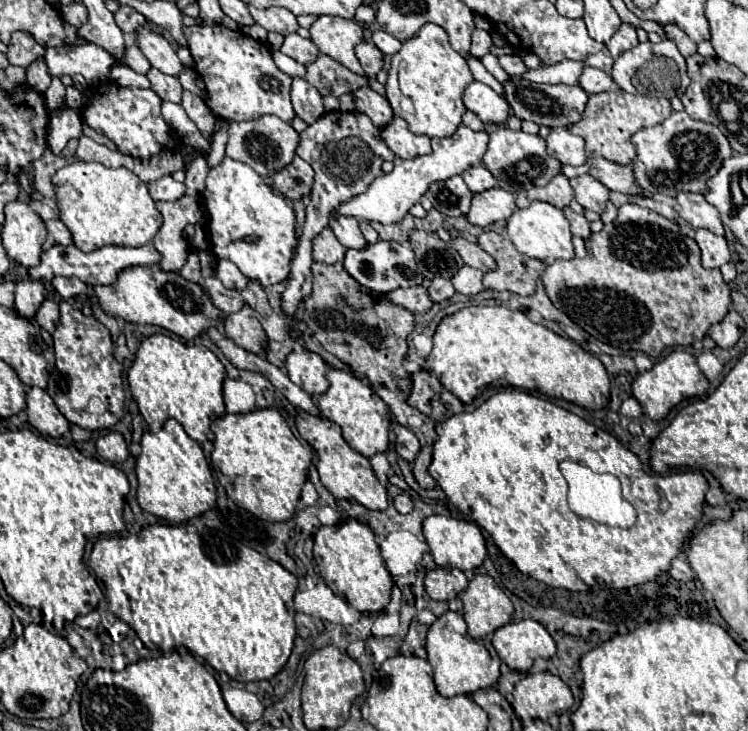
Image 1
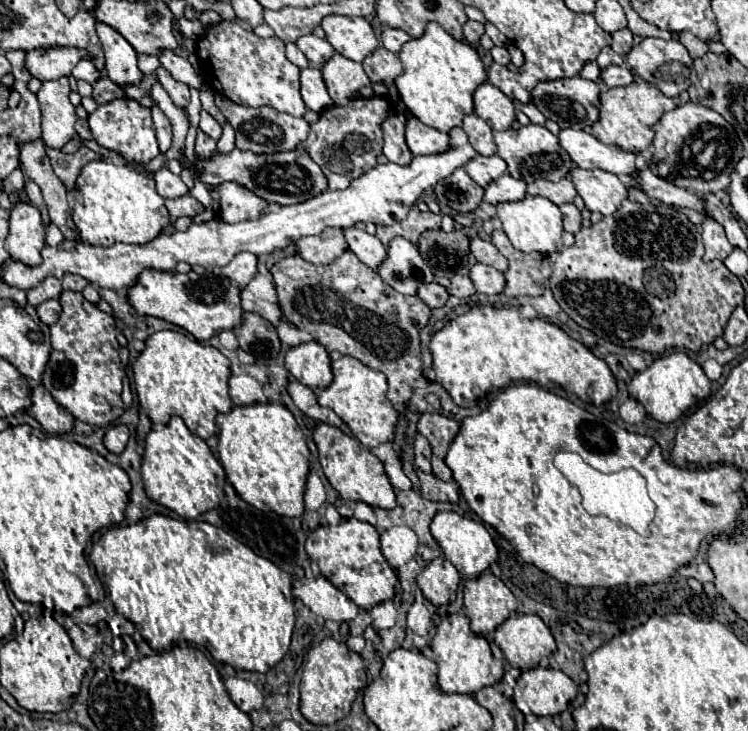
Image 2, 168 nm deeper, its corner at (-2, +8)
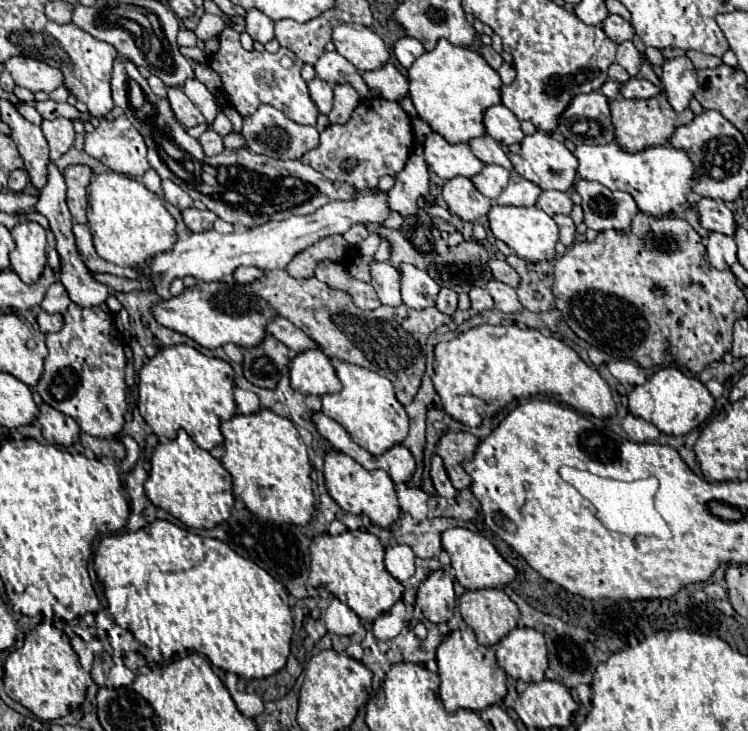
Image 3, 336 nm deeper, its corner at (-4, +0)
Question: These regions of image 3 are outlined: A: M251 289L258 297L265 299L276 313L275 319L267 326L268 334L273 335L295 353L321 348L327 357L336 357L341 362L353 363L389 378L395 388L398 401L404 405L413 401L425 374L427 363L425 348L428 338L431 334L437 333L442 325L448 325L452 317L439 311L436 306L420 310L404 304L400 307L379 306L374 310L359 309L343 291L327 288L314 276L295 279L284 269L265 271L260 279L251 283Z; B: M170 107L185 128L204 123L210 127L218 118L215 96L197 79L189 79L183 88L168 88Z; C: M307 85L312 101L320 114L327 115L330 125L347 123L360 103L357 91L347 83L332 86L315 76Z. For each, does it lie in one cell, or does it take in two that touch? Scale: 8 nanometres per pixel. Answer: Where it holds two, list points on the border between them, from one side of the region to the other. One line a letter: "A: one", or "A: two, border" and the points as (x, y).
A: two, border (276, 315), (279, 314), (290, 320), (308, 334), (320, 347)
B: two, border (182, 88), (182, 92), (198, 109), (204, 120)
C: two, border (332, 86), (332, 106), (327, 115)

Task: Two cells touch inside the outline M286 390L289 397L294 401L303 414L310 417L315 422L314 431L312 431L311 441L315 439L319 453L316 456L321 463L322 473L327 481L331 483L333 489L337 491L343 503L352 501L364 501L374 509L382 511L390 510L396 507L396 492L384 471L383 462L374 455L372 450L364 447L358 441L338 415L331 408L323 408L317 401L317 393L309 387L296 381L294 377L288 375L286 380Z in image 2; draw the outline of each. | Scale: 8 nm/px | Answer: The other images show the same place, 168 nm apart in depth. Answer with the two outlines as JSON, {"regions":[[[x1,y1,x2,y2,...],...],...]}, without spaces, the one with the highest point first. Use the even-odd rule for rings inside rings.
{"regions":[[[288,375,286,380,286,390,289,397,294,401,303,414,314,420,315,423,323,422,342,429,344,433,352,436,352,432,338,415,331,408,323,408,317,401,317,393,309,387,296,381,294,377]],[[315,423,311,441,315,439,319,453,316,456,321,463,322,473,333,489,337,491,343,503,364,501,374,509,382,511,396,507,396,492,384,471,383,462,374,455,372,450,364,447,354,436,347,435,339,427,327,423]]]}

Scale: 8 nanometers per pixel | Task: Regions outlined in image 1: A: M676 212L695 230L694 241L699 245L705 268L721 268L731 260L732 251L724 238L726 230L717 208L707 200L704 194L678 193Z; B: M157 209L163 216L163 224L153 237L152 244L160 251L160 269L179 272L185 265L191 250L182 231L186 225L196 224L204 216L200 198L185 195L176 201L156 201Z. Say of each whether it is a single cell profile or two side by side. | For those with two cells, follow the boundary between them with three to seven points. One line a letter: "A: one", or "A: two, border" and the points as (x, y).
A: two, border (696, 230), (699, 227), (704, 227), (717, 235), (724, 236)
B: one

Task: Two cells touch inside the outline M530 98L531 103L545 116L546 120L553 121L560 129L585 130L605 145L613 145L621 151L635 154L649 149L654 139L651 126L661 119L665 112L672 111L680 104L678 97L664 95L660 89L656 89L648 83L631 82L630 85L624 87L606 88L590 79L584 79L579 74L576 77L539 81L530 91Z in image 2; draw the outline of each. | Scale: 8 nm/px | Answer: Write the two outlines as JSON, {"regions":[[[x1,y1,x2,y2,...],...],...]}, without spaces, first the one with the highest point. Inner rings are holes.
{"regions":[[[578,74,576,77,539,81,530,91,530,98,531,103,545,116,546,120,553,121,560,129,588,131,598,119,601,87,601,84,584,79]],[[631,82,624,87,601,87,599,101,598,119,589,127,588,133,605,145,613,145,621,151,635,154,649,149,654,139,651,126,661,119,665,112,672,111,680,104,678,97,664,95,660,89,642,82]]]}

